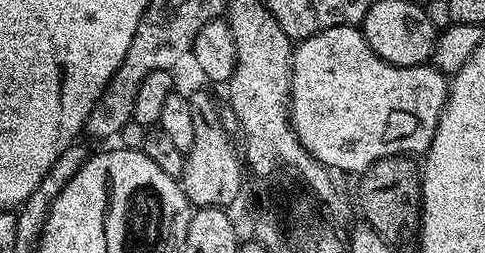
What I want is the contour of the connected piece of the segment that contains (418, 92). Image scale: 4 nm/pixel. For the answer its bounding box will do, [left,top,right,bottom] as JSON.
[293,25,449,175]

